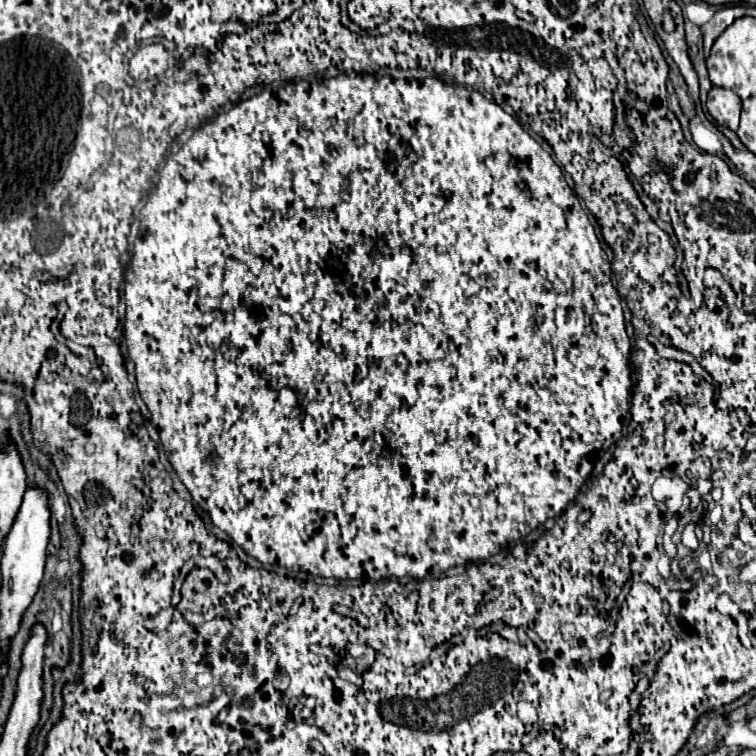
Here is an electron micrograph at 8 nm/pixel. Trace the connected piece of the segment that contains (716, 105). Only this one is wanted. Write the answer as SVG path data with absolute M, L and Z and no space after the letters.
M713 87L707 99L707 111L715 119L717 125L725 125L731 131L739 127L739 113L741 113L741 99L723 87Z

